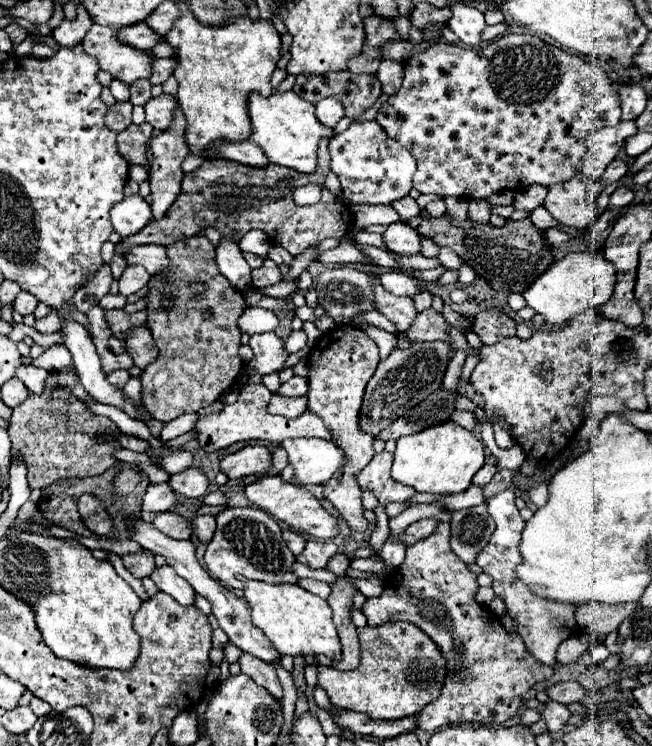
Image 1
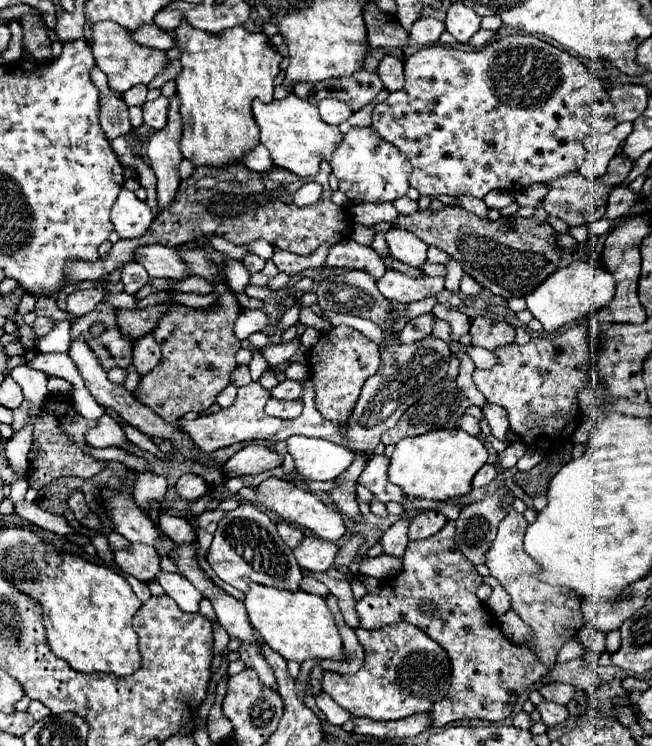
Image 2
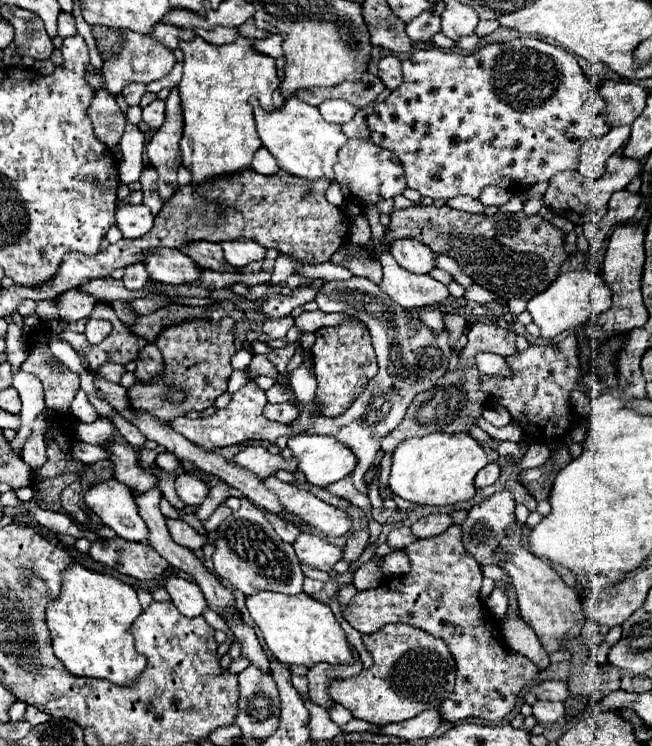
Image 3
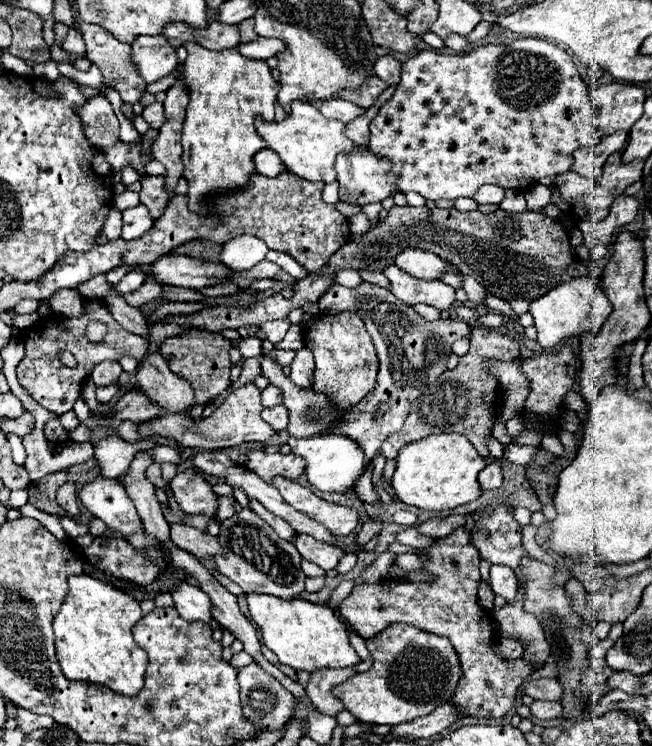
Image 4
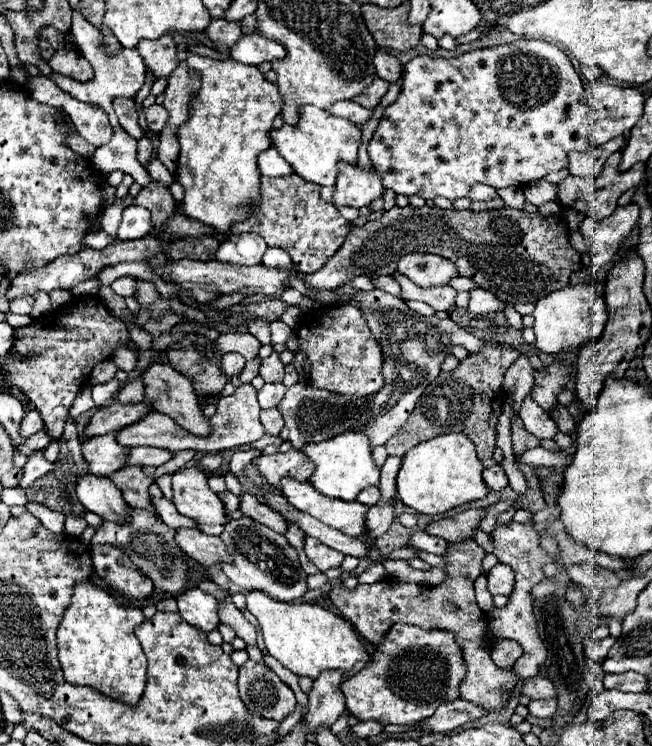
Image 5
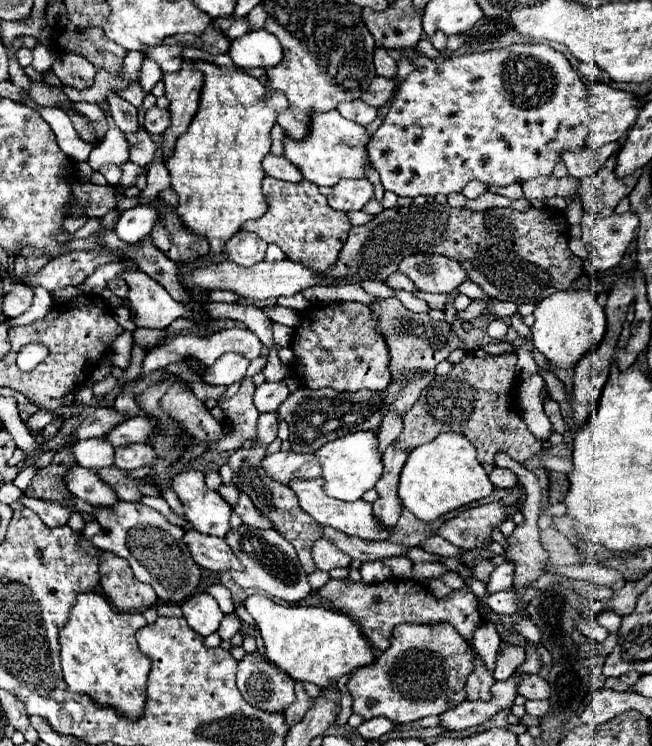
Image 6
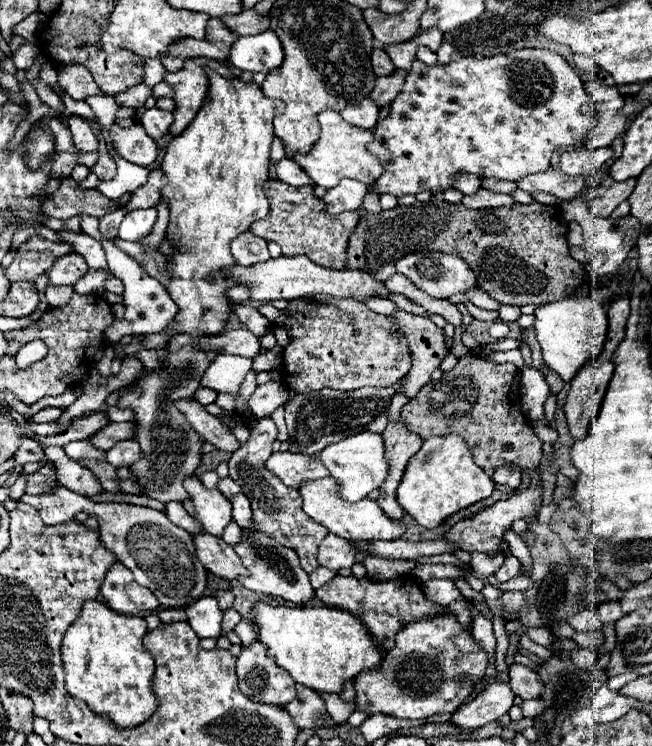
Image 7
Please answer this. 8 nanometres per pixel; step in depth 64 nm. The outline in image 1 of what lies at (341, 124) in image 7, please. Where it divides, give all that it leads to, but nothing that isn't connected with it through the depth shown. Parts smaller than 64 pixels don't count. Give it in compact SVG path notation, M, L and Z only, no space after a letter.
M294 90L288 92L272 92L270 96L258 96L258 92L250 92L248 98L248 114L252 120L250 142L258 144L272 164L288 166L298 172L314 172L316 170L316 150L318 140L322 136L332 136L332 128L324 128L314 116L314 104L304 102L304 98L296 96Z

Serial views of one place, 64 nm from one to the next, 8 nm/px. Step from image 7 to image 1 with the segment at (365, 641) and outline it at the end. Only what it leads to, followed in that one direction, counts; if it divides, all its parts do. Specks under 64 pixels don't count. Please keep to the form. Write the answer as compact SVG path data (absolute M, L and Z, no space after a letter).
M244 580L244 598L252 608L252 624L258 626L280 654L324 654L340 660L342 648L332 622L332 608L320 596L304 590L298 584L268 584Z

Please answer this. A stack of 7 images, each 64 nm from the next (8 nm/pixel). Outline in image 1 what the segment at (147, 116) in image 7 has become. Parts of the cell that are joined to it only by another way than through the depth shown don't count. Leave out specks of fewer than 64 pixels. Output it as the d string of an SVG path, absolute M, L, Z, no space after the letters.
M160 94L158 98L152 98L144 110L146 110L146 122L150 122L156 130L166 130L174 120L174 108L178 106L176 96Z

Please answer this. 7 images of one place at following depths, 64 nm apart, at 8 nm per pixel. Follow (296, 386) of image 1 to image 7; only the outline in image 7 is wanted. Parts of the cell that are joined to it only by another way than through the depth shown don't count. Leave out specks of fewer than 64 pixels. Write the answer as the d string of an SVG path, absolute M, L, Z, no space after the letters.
M270 381L268 384L259 385L256 392L250 396L250 408L256 418L270 416L276 408L288 402L290 394L282 381Z

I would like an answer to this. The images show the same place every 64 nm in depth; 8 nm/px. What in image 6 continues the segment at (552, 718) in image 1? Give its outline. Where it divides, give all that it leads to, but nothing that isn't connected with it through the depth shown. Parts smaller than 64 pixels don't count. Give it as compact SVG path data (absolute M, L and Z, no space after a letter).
M528 700L524 708L530 716L546 716L550 712L550 700Z

